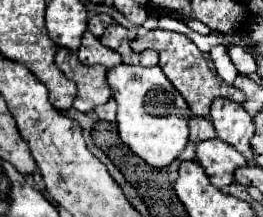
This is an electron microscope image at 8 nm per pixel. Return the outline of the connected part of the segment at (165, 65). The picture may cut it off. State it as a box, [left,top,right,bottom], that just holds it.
[130,29,246,117]

